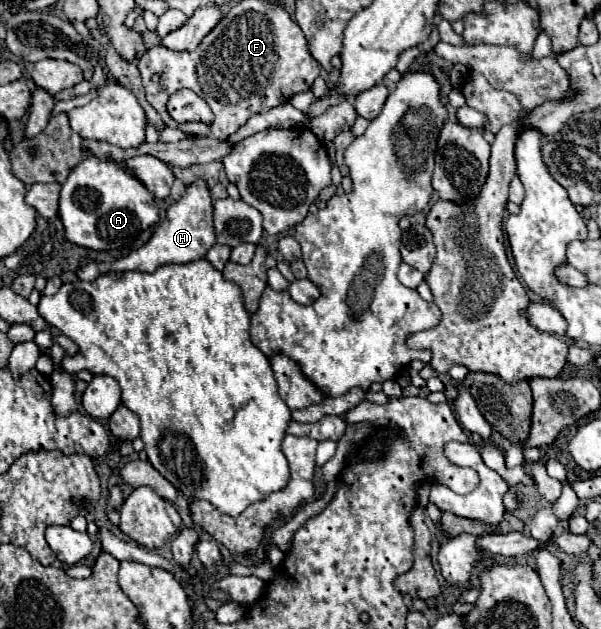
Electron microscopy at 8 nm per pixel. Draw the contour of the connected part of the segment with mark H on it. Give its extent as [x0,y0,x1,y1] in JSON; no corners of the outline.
[77,180,215,282]

